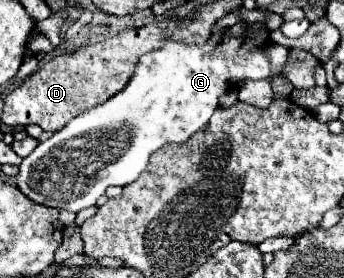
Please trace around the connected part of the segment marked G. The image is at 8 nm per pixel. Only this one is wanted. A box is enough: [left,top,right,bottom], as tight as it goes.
[17,24,293,212]

